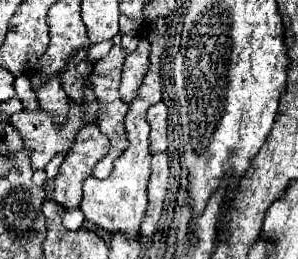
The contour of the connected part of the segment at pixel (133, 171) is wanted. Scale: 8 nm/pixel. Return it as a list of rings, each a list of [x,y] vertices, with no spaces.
[[[157,18],[155,22],[147,22],[147,26],[151,30],[147,30],[149,34],[143,34],[143,38],[149,40],[151,44],[151,66],[149,72],[139,88],[137,98],[131,102],[129,112],[123,120],[125,124],[125,134],[129,140],[129,148],[115,160],[115,170],[111,172],[109,178],[105,180],[97,180],[97,178],[87,178],[83,184],[83,202],[81,202],[81,210],[85,214],[85,220],[105,228],[107,232],[115,234],[115,232],[127,232],[129,236],[137,236],[139,234],[139,224],[141,218],[145,214],[147,208],[147,180],[149,180],[149,166],[151,166],[152,154],[149,151],[149,126],[145,120],[147,108],[161,102],[163,100],[163,82],[161,82],[161,54],[165,50],[165,32],[167,32],[167,18]]]

